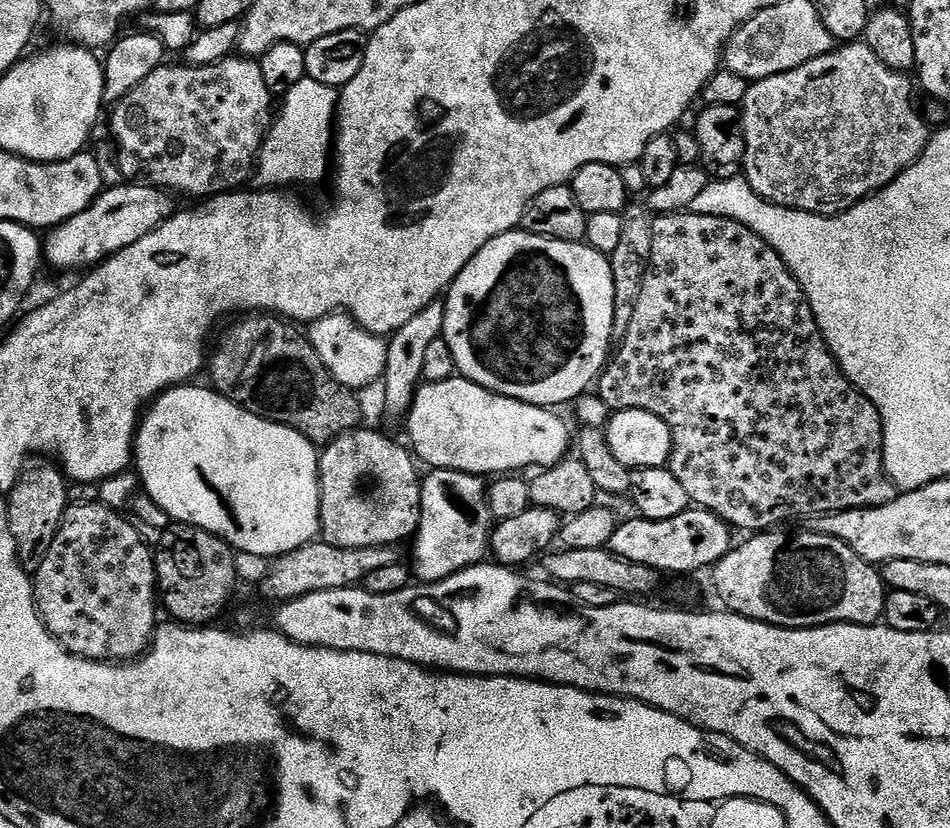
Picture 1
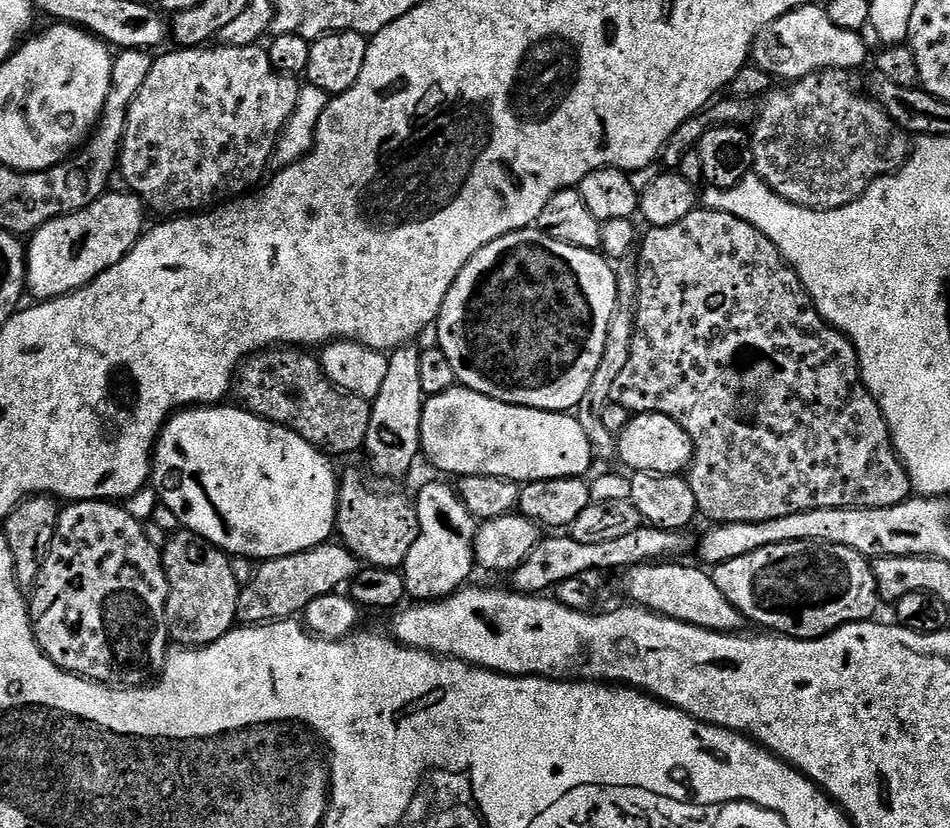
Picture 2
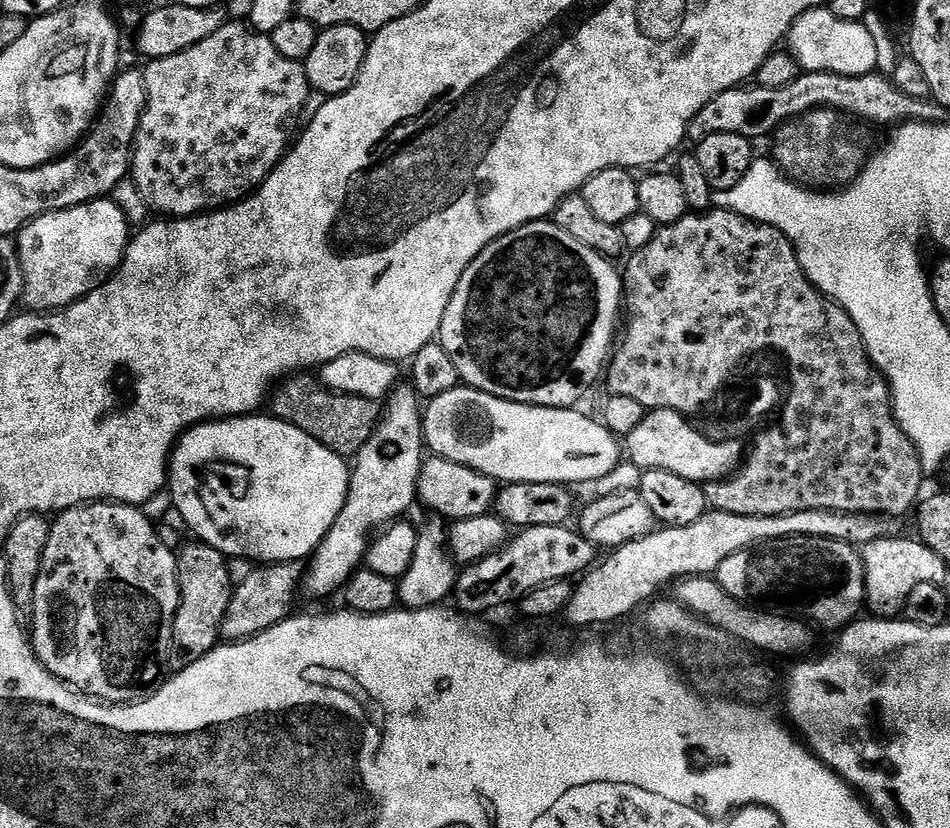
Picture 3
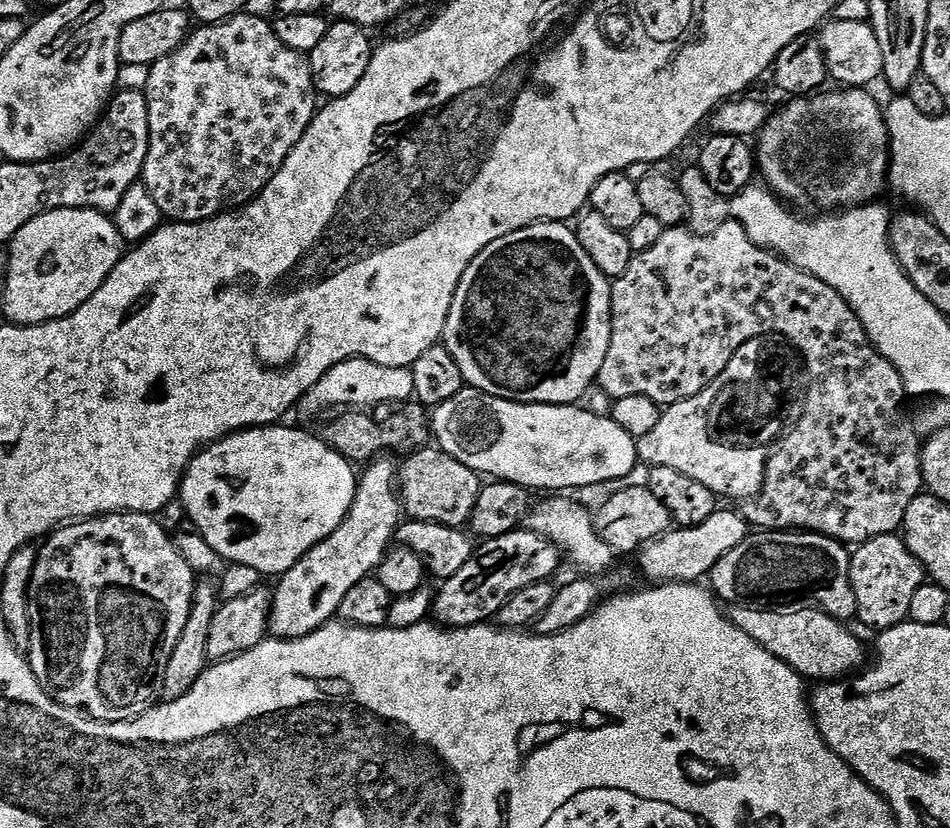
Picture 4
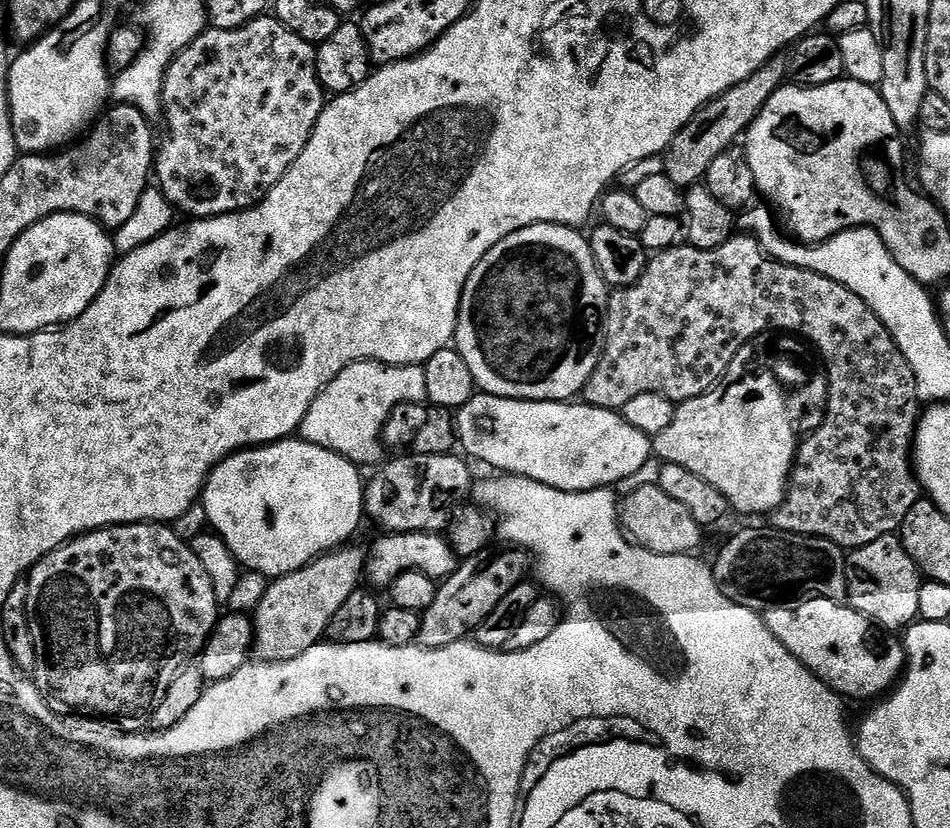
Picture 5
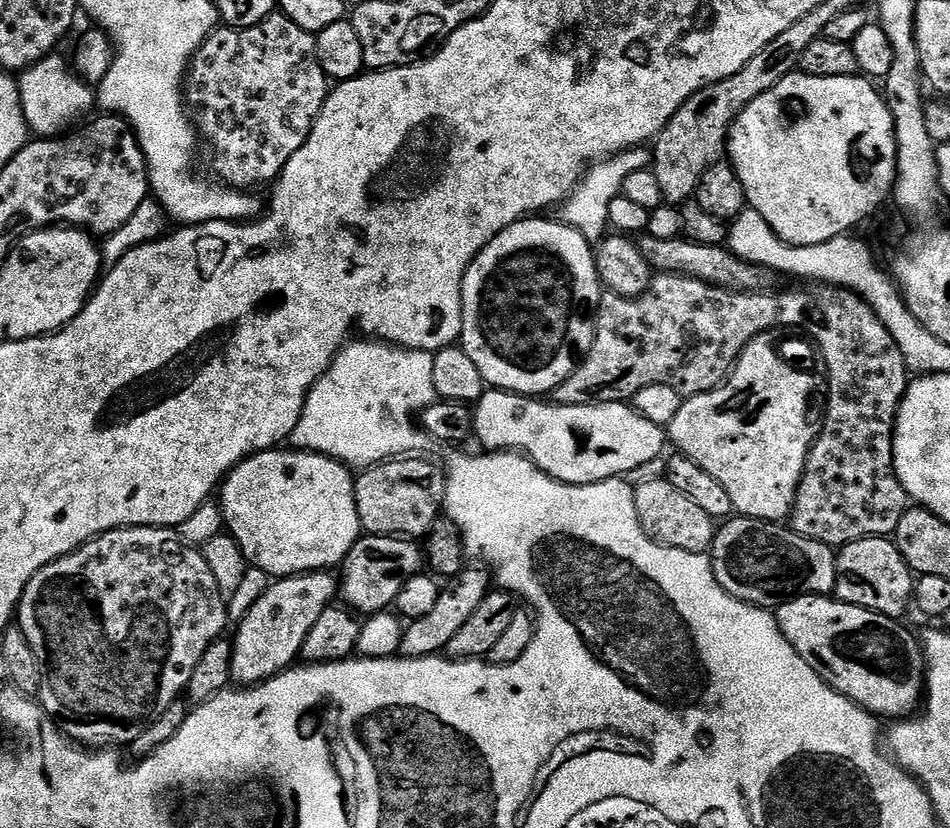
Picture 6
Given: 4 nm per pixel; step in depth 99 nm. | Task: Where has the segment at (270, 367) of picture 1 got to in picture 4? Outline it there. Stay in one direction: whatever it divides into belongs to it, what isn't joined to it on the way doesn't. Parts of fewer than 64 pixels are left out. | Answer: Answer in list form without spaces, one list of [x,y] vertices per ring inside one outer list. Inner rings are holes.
[[[400,402],[395,405],[396,412],[392,412],[384,421],[375,420],[368,410],[344,410],[336,416],[322,431],[322,439],[338,454],[342,454],[350,462],[356,460],[371,461],[379,457],[387,448],[397,448],[407,453],[413,447],[412,439],[424,440],[430,436],[430,416],[419,403]]]

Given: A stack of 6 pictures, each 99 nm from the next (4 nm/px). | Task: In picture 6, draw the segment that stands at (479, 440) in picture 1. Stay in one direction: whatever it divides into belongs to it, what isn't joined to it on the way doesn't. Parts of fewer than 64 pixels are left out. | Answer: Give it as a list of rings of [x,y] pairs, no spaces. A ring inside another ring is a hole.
[[[499,390],[485,391],[484,397],[476,401],[474,405],[474,436],[475,439],[480,439],[485,444],[485,449],[494,452],[507,452],[515,450],[528,459],[536,463],[536,466],[543,470],[543,472],[552,477],[554,480],[560,480],[564,484],[597,484],[600,480],[610,480],[613,478],[624,478],[628,472],[637,470],[638,466],[643,466],[646,462],[652,459],[658,459],[662,456],[664,451],[664,444],[666,448],[666,432],[661,425],[650,422],[646,418],[642,418],[642,414],[638,414],[636,409],[629,406],[627,403],[621,402],[619,404],[583,404],[582,406],[566,406],[565,404],[558,404],[549,402],[549,404],[540,398],[533,398],[531,396],[518,396],[514,392],[501,392]]]

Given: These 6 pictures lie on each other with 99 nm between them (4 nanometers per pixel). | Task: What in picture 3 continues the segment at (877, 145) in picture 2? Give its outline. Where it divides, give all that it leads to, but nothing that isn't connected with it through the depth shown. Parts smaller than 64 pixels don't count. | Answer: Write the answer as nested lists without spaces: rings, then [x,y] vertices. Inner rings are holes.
[[[818,108],[815,112],[797,116],[795,120],[776,129],[776,145],[770,153],[771,159],[793,184],[809,190],[846,188],[860,177],[870,155],[870,149],[864,145],[863,138],[847,122],[841,113],[827,108]]]

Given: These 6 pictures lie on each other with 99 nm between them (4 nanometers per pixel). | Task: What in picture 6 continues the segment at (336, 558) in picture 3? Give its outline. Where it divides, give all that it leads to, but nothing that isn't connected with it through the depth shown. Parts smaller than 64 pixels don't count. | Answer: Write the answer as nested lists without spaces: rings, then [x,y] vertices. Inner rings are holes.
[[[331,571],[314,572],[302,576],[285,576],[269,583],[266,594],[254,602],[250,614],[239,621],[236,640],[232,646],[231,679],[240,686],[255,686],[287,672],[297,663],[302,642],[314,627],[314,622],[337,599],[338,580]]]

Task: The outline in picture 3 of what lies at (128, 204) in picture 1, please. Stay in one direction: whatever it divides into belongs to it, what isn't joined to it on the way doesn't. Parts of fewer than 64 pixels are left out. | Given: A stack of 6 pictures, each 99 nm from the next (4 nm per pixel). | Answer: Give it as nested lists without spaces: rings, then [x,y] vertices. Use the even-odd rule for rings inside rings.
[[[111,198],[92,200],[77,208],[51,212],[31,220],[18,233],[18,251],[24,275],[23,307],[36,314],[70,307],[116,273],[124,262],[129,243],[128,219]]]

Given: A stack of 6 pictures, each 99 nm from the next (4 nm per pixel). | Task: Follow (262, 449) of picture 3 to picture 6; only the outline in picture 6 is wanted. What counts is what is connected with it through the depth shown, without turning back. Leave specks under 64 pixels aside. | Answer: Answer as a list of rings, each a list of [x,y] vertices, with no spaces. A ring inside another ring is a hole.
[[[284,451],[258,452],[237,464],[224,477],[218,489],[218,503],[227,535],[236,540],[248,564],[262,569],[270,578],[335,569],[343,565],[362,535],[353,473],[349,465],[331,460],[321,452]]]

